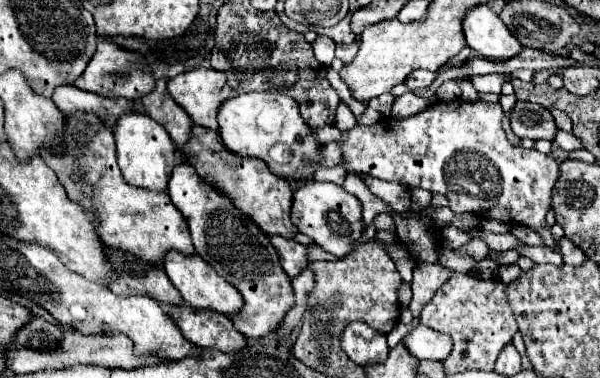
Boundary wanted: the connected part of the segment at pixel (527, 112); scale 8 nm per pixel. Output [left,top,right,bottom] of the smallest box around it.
[511,101,557,141]

